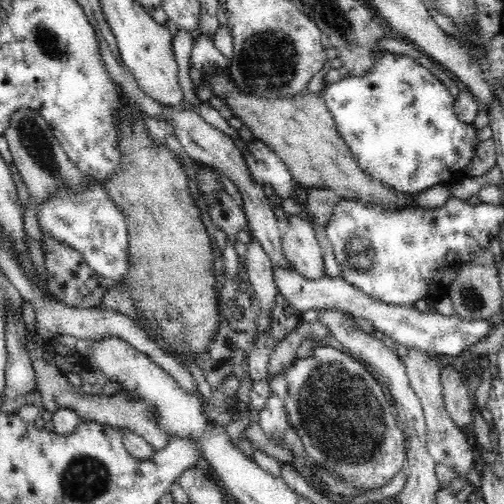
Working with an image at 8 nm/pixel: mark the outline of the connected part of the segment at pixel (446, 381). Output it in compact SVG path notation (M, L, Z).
M452 365L441 366L441 383L446 410L460 430L465 432L468 424L472 424L473 410L467 384L462 381L460 371Z

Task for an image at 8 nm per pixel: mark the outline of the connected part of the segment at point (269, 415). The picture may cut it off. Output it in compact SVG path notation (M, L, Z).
M270 391L265 407L259 412L258 424L270 439L276 443L284 442L284 431L289 425L287 422L284 401L274 391Z

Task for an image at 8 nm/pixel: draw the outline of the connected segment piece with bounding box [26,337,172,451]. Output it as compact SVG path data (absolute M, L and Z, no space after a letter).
M29 337L26 347L30 351L30 359L32 359L37 380L37 392L41 395L40 401L45 410L55 413L61 408L71 408L74 412L78 413L82 421L106 423L120 429L131 430L150 443L154 451L162 451L168 445L168 441L172 440L172 438L167 438L159 430L154 420L151 420L145 404L131 402L127 396L122 394L113 394L110 396L87 394L82 390L80 385L72 385L68 381L66 374L46 361L43 355L42 344L39 341L33 343Z

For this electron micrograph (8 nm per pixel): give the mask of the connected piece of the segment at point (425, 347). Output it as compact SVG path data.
M275 267L273 277L279 293L302 313L306 310L336 309L354 318L368 319L376 330L380 330L398 344L404 344L406 348L416 347L432 355L461 356L472 344L486 338L495 327L491 327L491 319L463 319L456 314L442 315L436 310L422 312L413 307L387 305L366 296L366 293L347 283L342 277L330 277L325 274L322 278L312 280L302 277L293 268L284 267Z

